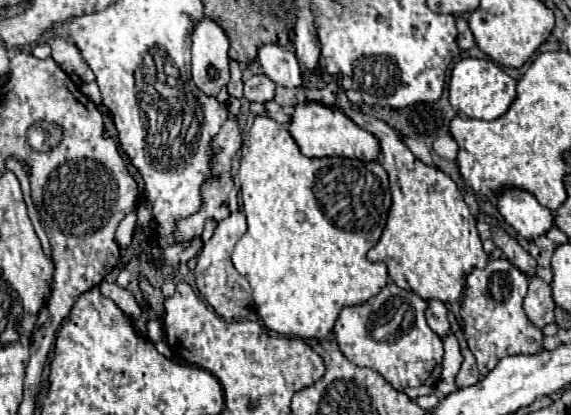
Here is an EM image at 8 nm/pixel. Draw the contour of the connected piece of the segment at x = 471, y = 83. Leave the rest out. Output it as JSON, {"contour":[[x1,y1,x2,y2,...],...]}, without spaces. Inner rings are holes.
{"contour":[[466,57,454,65,448,91,450,91,450,103,456,113,462,113,472,119,492,121,504,115,506,109,512,105,516,97,516,81,508,73,504,73,494,61]]}

